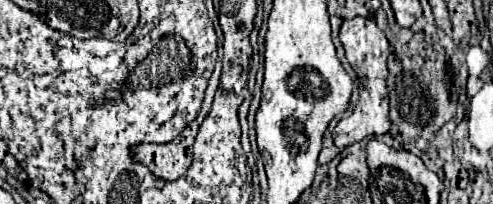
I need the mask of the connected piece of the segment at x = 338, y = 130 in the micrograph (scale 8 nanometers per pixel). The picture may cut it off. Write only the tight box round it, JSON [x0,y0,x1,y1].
[333,18,391,146]

